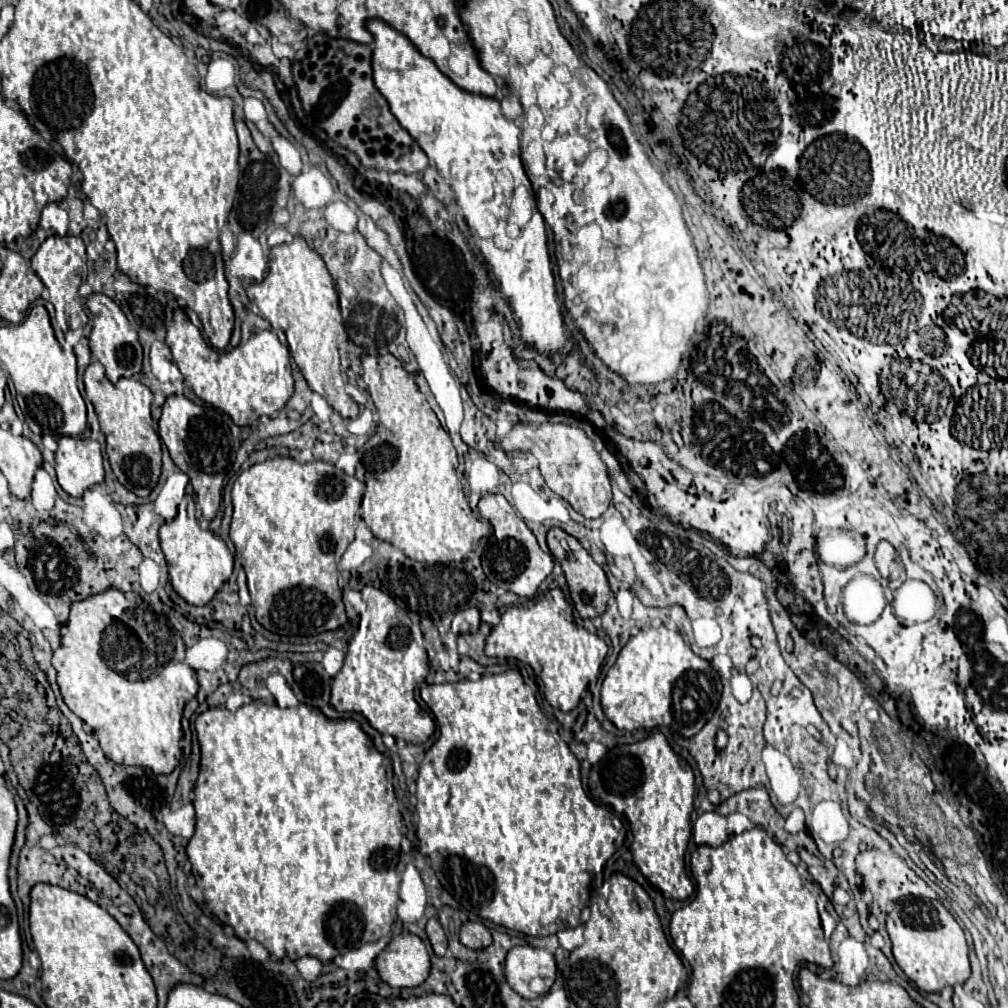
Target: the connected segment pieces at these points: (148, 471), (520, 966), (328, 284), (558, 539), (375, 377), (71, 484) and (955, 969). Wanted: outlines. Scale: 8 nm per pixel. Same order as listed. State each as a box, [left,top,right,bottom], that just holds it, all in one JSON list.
[[83,361,161,497],[505,945,555,999],[253,237,353,419],[547,527,609,619],[361,353,491,563],[55,437,103,497],[887,897,971,993]]

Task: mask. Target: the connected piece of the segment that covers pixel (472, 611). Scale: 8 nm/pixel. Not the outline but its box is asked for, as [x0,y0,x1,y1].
[451,607,480,635]

